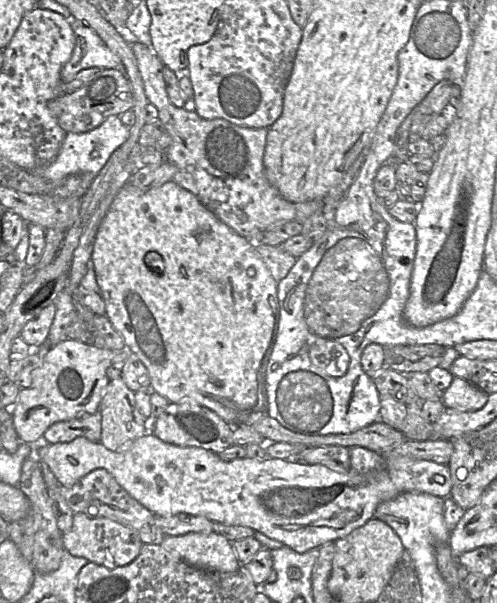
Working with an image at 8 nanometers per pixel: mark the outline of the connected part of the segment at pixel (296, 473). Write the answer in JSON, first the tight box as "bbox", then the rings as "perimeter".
{"bbox":[37,433,452,553],"perimeter":[[[145,433],[143,436],[133,440],[132,443],[128,444],[122,452],[110,451],[100,441],[99,442],[92,442],[85,437],[77,437],[76,439],[74,439],[71,442],[59,442],[59,443],[55,443],[55,444],[50,444],[50,443],[46,443],[45,441],[41,441],[40,442],[40,451],[37,452],[37,458],[39,459],[39,464],[40,464],[40,459],[42,459],[49,466],[49,468],[51,469],[51,471],[53,472],[55,477],[58,479],[58,481],[65,487],[71,487],[77,481],[79,481],[82,477],[84,477],[85,475],[87,475],[91,471],[98,469],[98,468],[103,468],[106,471],[108,471],[115,478],[115,480],[118,482],[118,484],[124,490],[126,490],[131,497],[133,497],[135,500],[137,500],[140,504],[142,504],[145,508],[147,508],[150,512],[152,512],[156,516],[169,517],[169,516],[173,516],[173,515],[176,515],[176,514],[185,513],[185,514],[190,514],[190,515],[204,516],[204,517],[208,518],[209,520],[211,520],[213,523],[218,522],[218,523],[225,524],[225,525],[240,525],[240,526],[250,527],[250,528],[254,529],[255,531],[258,531],[258,532],[266,535],[269,538],[275,539],[275,540],[283,543],[284,545],[288,546],[289,548],[291,548],[292,550],[294,550],[298,553],[304,553],[304,552],[306,552],[310,549],[319,548],[321,545],[323,545],[327,542],[334,542],[337,539],[341,539],[341,538],[346,537],[353,530],[361,527],[368,520],[370,520],[372,517],[374,517],[374,512],[375,512],[377,506],[380,503],[391,500],[401,493],[404,493],[404,492],[420,492],[420,493],[426,493],[426,494],[430,494],[432,496],[440,497],[440,498],[443,498],[443,499],[445,499],[446,497],[448,497],[450,495],[452,482],[451,482],[451,474],[450,474],[450,470],[449,470],[448,465],[438,464],[436,462],[428,461],[428,460],[413,459],[413,458],[410,458],[410,457],[407,457],[407,456],[402,456],[402,455],[399,455],[399,454],[384,454],[384,457],[385,457],[385,460],[386,460],[386,470],[384,470],[382,472],[375,473],[375,474],[359,474],[355,471],[350,471],[348,473],[340,473],[340,472],[336,472],[336,471],[334,471],[334,470],[332,470],[332,469],[330,469],[330,468],[328,468],[324,465],[321,465],[321,464],[306,464],[306,463],[303,463],[303,462],[290,462],[290,461],[287,461],[286,459],[278,459],[278,458],[270,458],[270,457],[266,457],[264,459],[240,458],[240,459],[234,459],[232,461],[224,461],[219,457],[219,455],[217,453],[214,453],[210,450],[206,450],[206,449],[199,448],[199,447],[181,447],[181,446],[175,445],[175,444],[166,443],[166,442],[162,441],[161,439],[159,439],[157,436],[155,436],[153,433],[152,434],[151,433]]]}

